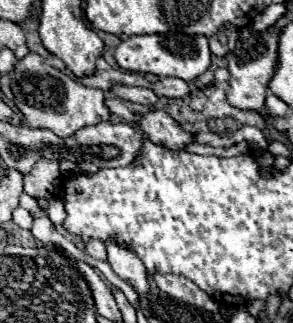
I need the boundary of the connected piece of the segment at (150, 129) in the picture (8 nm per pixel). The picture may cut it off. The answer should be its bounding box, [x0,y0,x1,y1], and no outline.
[138,110,196,152]

